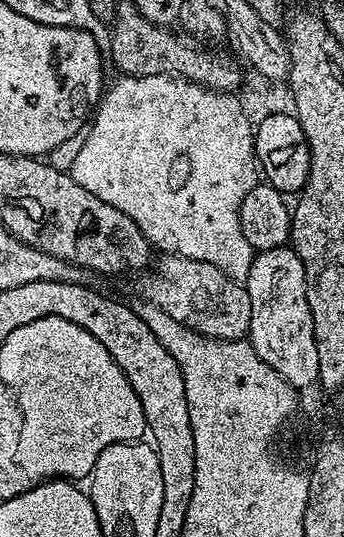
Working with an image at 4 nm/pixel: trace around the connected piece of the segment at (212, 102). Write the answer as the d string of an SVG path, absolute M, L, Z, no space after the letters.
M123 75L119 79L111 88L109 85L105 89L92 113L88 138L68 171L71 178L90 194L96 194L100 202L108 202L108 206L116 206L116 210L128 214L128 218L140 226L144 238L148 238L150 245L159 253L208 262L208 266L224 270L228 278L245 282L248 270L252 270L256 251L241 233L240 206L248 192L260 183L260 167L255 150L248 150L248 127L230 128L230 132L242 140L246 152L232 156L206 156L212 148L226 148L224 138L228 128L218 128L218 108L226 106L226 110L236 110L234 114L238 114L238 118L246 116L240 120L242 124L251 122L243 101L230 92L217 92L214 88L206 88L183 76Z

